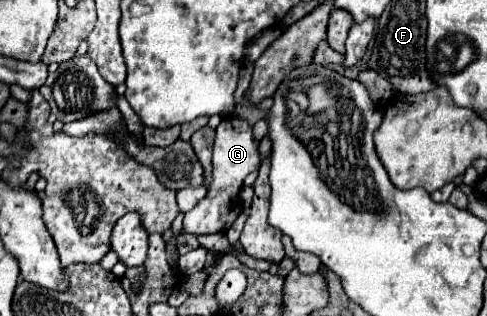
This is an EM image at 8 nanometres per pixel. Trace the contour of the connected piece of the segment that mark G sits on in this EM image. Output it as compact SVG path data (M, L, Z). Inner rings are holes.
M231 115L221 121L217 127L217 137L215 137L215 149L213 149L213 183L209 187L209 193L205 199L201 199L191 211L185 213L183 219L183 229L185 233L193 235L207 235L207 233L219 233L227 231L231 223L237 219L241 213L241 201L239 201L239 191L243 185L243 179L259 169L259 141L253 137L253 127L245 121L239 119L237 115Z

